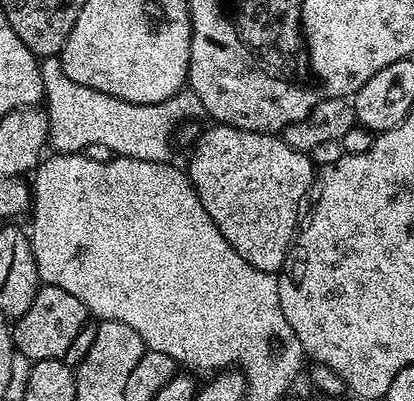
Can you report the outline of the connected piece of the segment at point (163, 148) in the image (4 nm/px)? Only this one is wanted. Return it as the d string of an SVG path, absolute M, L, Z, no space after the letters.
M44 56L40 62L45 110L48 121L48 142L60 154L78 154L89 144L104 144L120 158L166 163L172 160L171 141L181 124L204 118L201 99L189 87L163 102L133 103L109 97L100 90L89 89L70 80L61 69L58 56Z

